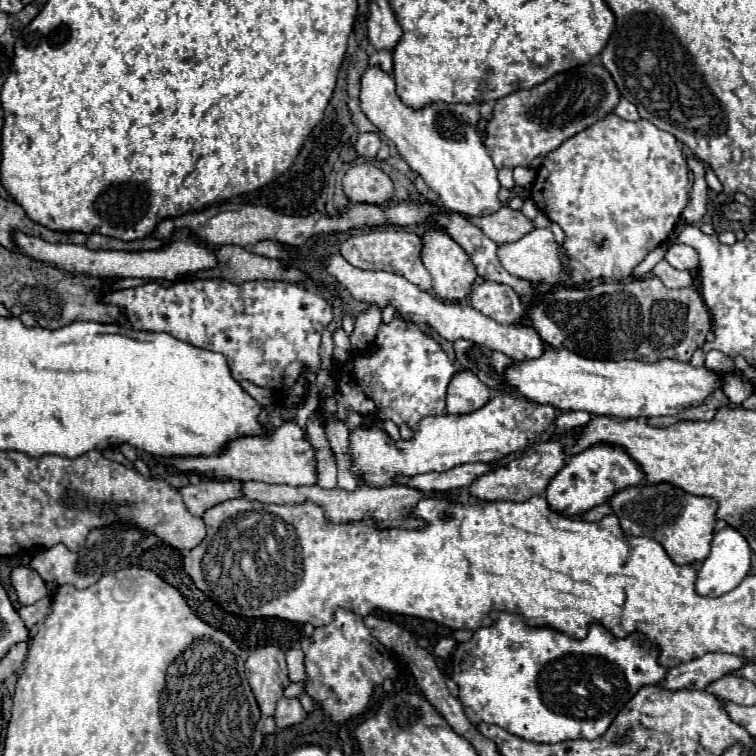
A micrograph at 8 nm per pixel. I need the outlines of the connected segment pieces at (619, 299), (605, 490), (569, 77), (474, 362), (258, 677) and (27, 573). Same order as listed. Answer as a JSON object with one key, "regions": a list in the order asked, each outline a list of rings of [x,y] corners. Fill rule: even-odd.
{"regions":[[[[647,277],[643,281],[629,283],[599,283],[595,287],[565,289],[557,287],[555,291],[539,297],[535,305],[529,307],[527,317],[533,323],[533,329],[539,337],[555,347],[569,349],[587,359],[641,359],[641,361],[659,361],[669,357],[675,361],[689,361],[693,351],[705,343],[705,335],[711,329],[711,317],[701,295],[687,289],[669,289],[657,277]]],[[[595,443],[581,453],[575,453],[567,459],[565,467],[551,479],[547,487],[547,503],[553,511],[561,515],[581,515],[591,507],[603,505],[621,489],[631,485],[639,485],[645,481],[645,473],[641,465],[631,459],[631,455],[619,447],[609,443]]],[[[585,63],[557,73],[541,85],[519,89],[495,103],[493,117],[487,121],[485,129],[485,149],[497,169],[529,167],[535,157],[545,157],[565,139],[613,113],[619,99],[621,93],[601,63]]],[[[459,339],[455,341],[455,355],[457,355],[457,363],[465,369],[475,371],[475,375],[479,375],[479,379],[493,391],[499,393],[515,393],[515,387],[507,383],[505,379],[505,371],[513,365],[513,361],[499,353],[499,351],[491,351],[487,347],[479,347],[477,343]]],[[[261,647],[255,649],[245,661],[247,681],[253,689],[253,695],[261,707],[261,715],[269,717],[275,713],[277,701],[283,697],[287,679],[285,653],[279,647]]],[[[17,567],[11,573],[11,581],[13,581],[13,587],[19,595],[21,605],[31,605],[31,603],[35,603],[35,601],[39,601],[41,597],[47,595],[45,581],[31,567]]]]}

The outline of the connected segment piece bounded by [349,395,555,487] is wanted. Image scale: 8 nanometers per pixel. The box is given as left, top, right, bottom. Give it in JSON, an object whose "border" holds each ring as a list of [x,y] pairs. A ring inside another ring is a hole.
{"border":[[[495,395],[481,409],[467,415],[425,417],[419,421],[411,439],[391,439],[387,431],[375,427],[355,427],[349,433],[349,455],[351,473],[357,481],[371,487],[393,485],[397,477],[415,477],[429,471],[449,471],[463,463],[477,461],[497,461],[521,453],[531,445],[543,431],[551,427],[555,419],[555,409],[551,405],[541,405],[527,401],[521,395]]]}

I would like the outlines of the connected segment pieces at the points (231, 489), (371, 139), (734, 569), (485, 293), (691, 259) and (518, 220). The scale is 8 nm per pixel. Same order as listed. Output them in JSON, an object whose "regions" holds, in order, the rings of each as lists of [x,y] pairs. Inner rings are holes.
{"regions":[[[[203,479],[203,481],[199,481],[197,485],[185,485],[185,487],[181,487],[179,491],[181,491],[181,497],[183,497],[183,501],[185,501],[189,513],[195,515],[195,517],[201,517],[209,507],[219,505],[219,503],[223,503],[223,501],[227,501],[227,499],[237,499],[237,497],[241,497],[239,491],[235,491],[235,483],[239,483],[239,481],[231,481],[231,479]]],[[[363,133],[363,135],[359,135],[359,139],[355,143],[357,153],[365,159],[375,159],[379,147],[381,147],[381,139],[377,133]]],[[[723,527],[721,531],[715,533],[711,553],[703,561],[697,577],[697,591],[699,595],[709,595],[709,597],[719,597],[731,589],[735,589],[749,573],[749,563],[751,563],[751,547],[745,541],[745,537],[735,529],[735,527]]],[[[483,281],[473,289],[469,295],[471,305],[481,311],[483,315],[495,319],[497,323],[511,325],[519,319],[523,319],[523,303],[513,287],[495,283],[495,281]]],[[[671,245],[665,253],[665,259],[675,267],[675,269],[697,269],[699,267],[699,255],[693,247],[689,245]]],[[[503,205],[499,211],[491,215],[463,217],[475,227],[479,227],[495,243],[509,243],[511,239],[519,239],[519,235],[525,235],[527,231],[535,229],[533,223],[521,211],[513,211],[507,205]]]]}

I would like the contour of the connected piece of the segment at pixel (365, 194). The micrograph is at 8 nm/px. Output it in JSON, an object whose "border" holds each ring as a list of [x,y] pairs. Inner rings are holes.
{"border":[[[365,161],[347,169],[343,191],[355,203],[387,203],[393,197],[393,183],[373,161]]]}

